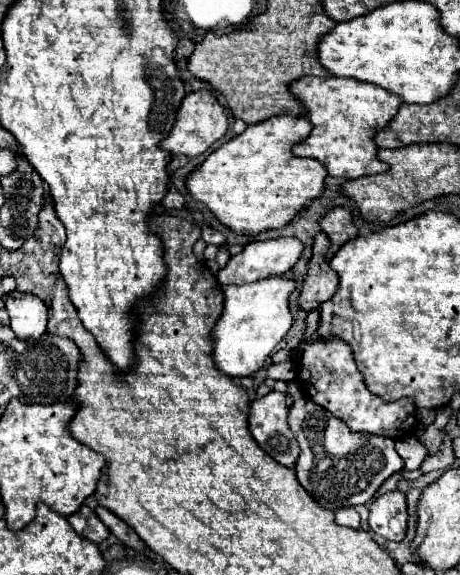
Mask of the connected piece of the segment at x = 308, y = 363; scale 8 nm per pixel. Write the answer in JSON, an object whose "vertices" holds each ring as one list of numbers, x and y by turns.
{"vertices":[[314,338,314,342,302,350,296,372,308,398,324,406,336,418,344,420,348,428,354,432,404,438,414,428,416,418,414,418,414,406,410,406,410,400,400,398,396,402,386,402,384,398,378,398,376,394,372,394,366,388,360,370,356,368,352,352,348,350,348,346,344,346,344,342,336,338,328,342,320,342,320,338]]}

